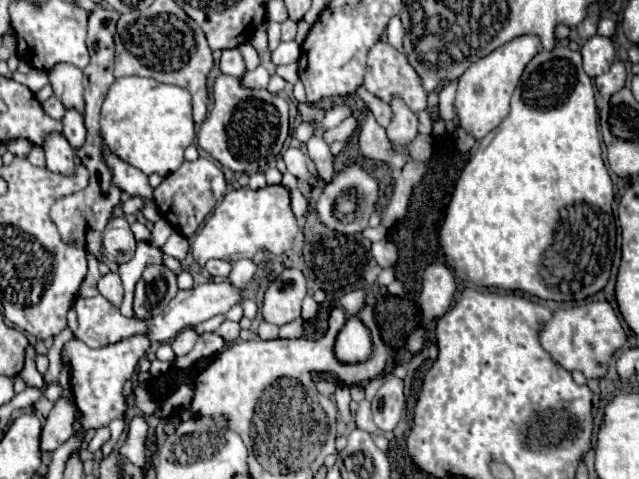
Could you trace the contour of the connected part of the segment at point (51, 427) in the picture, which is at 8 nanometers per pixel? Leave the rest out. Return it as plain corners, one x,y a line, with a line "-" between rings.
64,388
60,398
54,402
54,408
50,410
46,424
42,428
42,440
40,440
42,452
56,450
74,434
76,412
78,408
70,398
70,390

